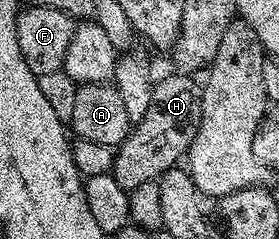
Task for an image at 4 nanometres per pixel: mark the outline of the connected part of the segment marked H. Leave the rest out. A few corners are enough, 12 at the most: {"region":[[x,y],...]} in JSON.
{"region":[[182,72],[155,81],[148,111],[115,151],[128,192],[189,153],[201,87]]}

